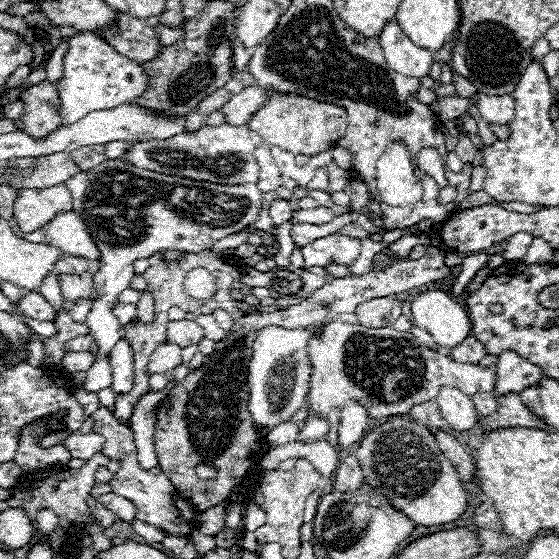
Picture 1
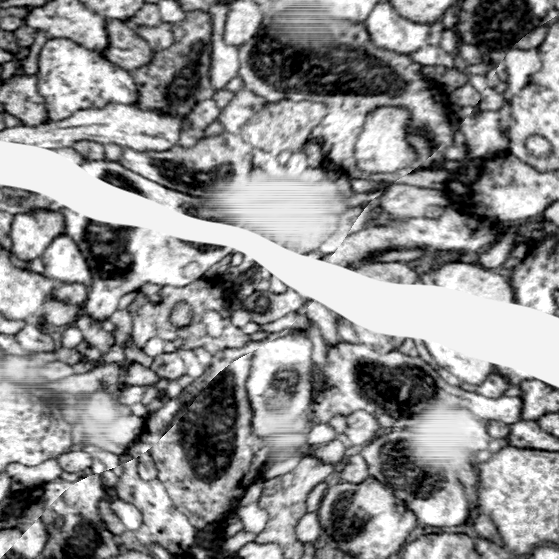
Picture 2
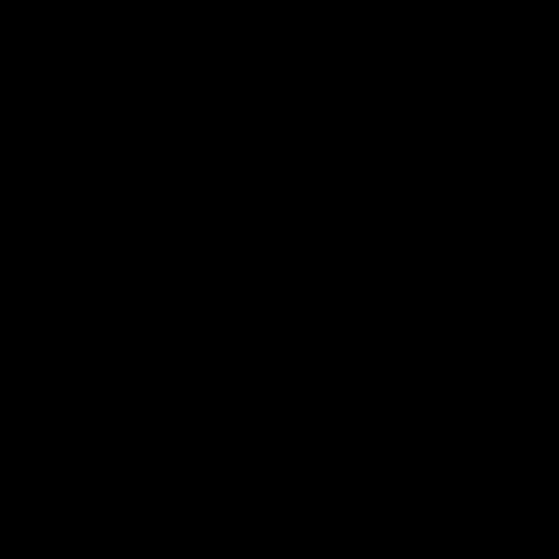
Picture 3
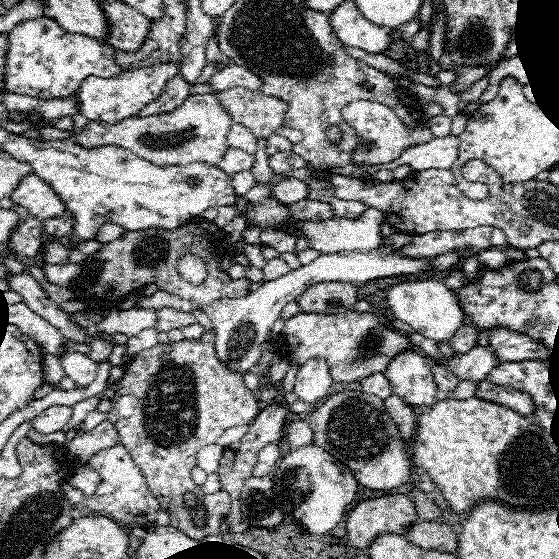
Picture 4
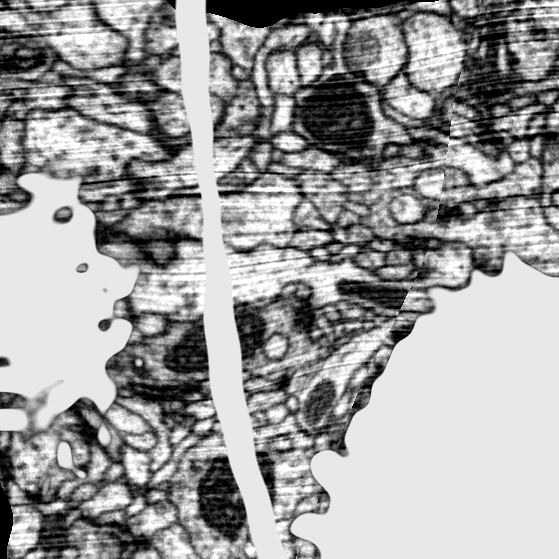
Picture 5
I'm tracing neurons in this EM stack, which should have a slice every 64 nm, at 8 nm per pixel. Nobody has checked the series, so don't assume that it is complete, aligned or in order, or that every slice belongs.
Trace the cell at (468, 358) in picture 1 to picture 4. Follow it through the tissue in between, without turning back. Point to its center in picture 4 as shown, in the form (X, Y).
(467, 337)

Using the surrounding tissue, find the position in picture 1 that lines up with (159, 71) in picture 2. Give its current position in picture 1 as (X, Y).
(176, 64)

